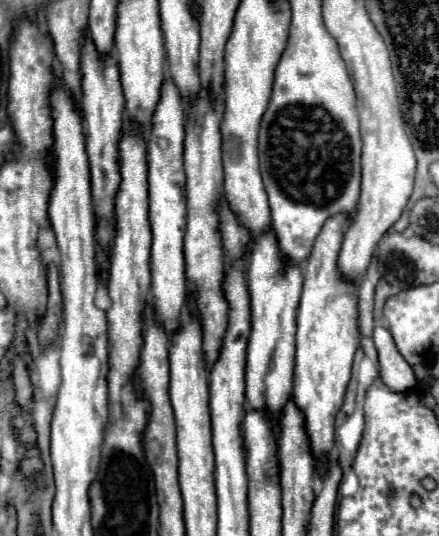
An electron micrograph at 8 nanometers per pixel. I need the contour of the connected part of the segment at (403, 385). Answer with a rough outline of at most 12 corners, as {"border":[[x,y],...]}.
{"border":[[377,325],[373,341],[379,377],[391,391],[417,385],[415,373],[397,351],[389,329]]}

